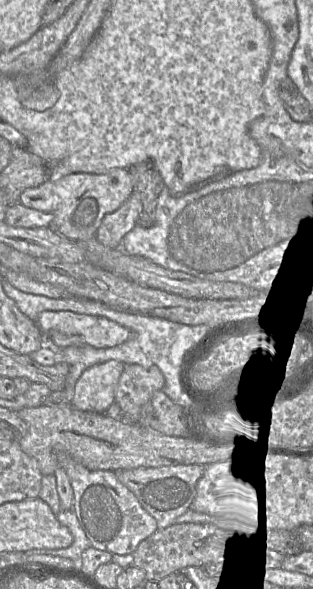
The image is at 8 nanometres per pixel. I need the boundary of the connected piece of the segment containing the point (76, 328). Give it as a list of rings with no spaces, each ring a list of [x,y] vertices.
[[[68,310],[43,311],[38,317],[38,327],[48,337],[55,349],[72,345],[88,344],[95,348],[108,348],[124,343],[131,338],[131,331],[106,317],[79,314]]]

